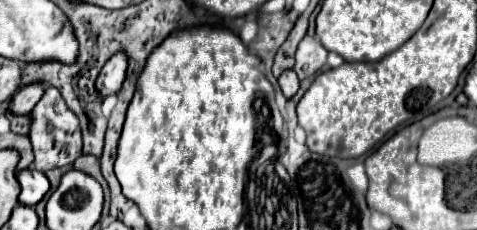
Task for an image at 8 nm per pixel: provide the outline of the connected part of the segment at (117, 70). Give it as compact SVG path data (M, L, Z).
M118 51L110 61L106 61L106 65L102 67L102 71L96 79L96 87L102 97L112 95L120 89L122 81L126 79L126 69L128 69L126 51Z

